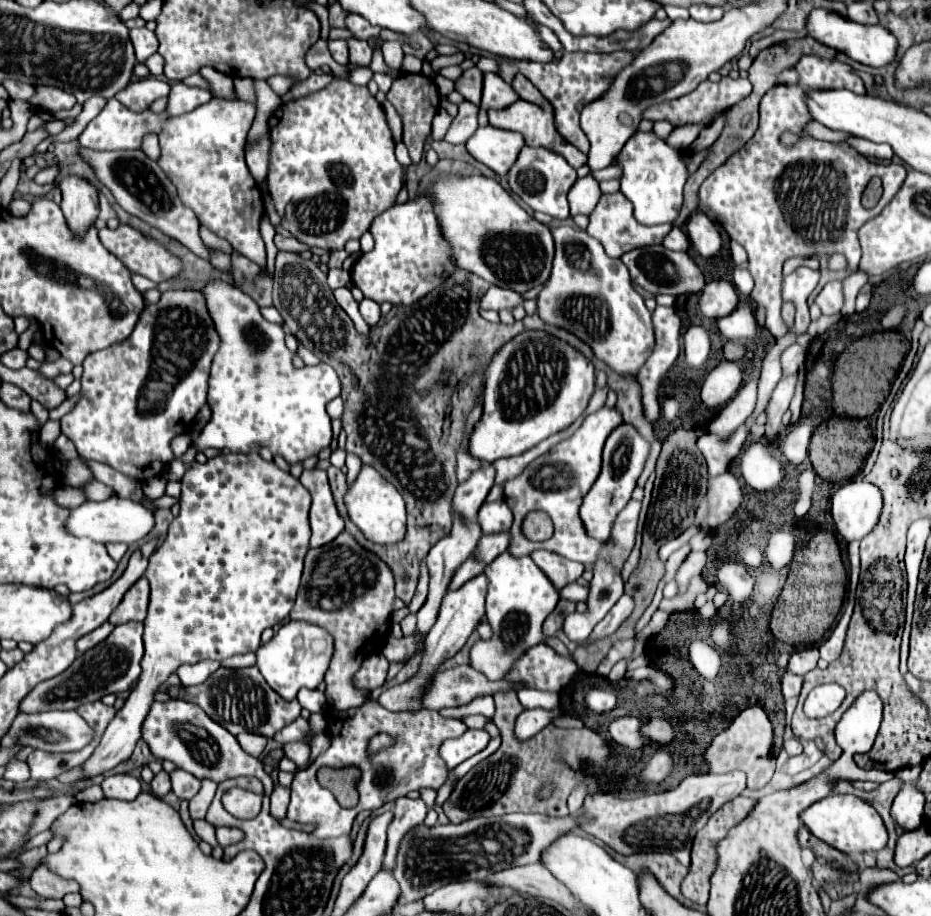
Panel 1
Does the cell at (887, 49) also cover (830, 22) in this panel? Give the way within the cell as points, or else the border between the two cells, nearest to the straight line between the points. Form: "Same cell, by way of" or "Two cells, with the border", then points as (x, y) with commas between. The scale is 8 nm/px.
Same cell, by way of (858, 41)

